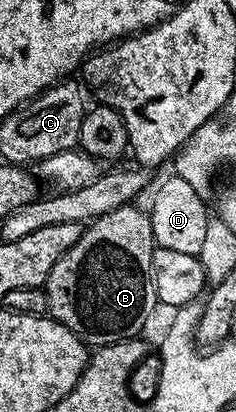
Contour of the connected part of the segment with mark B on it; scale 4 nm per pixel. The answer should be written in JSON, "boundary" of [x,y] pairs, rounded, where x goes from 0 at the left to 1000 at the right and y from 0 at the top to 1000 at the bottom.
{"boundary":[[[564,493],[521,498],[347,553],[343,578],[318,600],[271,614],[233,648],[216,648],[182,694],[208,728],[203,767],[267,784],[267,794],[394,842],[593,820],[623,769],[669,731],[640,648],[657,592],[636,519],[581,502]]]}

